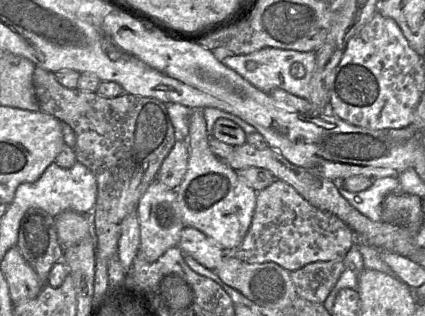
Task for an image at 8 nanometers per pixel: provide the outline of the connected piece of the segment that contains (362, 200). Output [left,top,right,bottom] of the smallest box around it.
[335,176,400,221]

